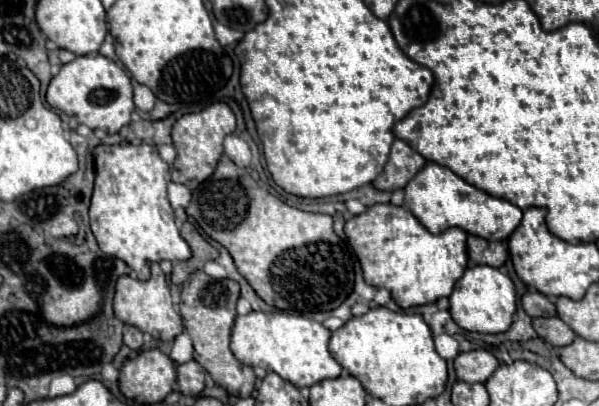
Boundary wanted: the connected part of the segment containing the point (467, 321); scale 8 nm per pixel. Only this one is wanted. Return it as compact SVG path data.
M469 266L465 274L457 280L453 294L449 296L449 312L453 320L469 332L481 332L481 334L497 334L505 332L511 322L513 314L517 310L517 294L511 278L507 274L501 274L493 266Z

